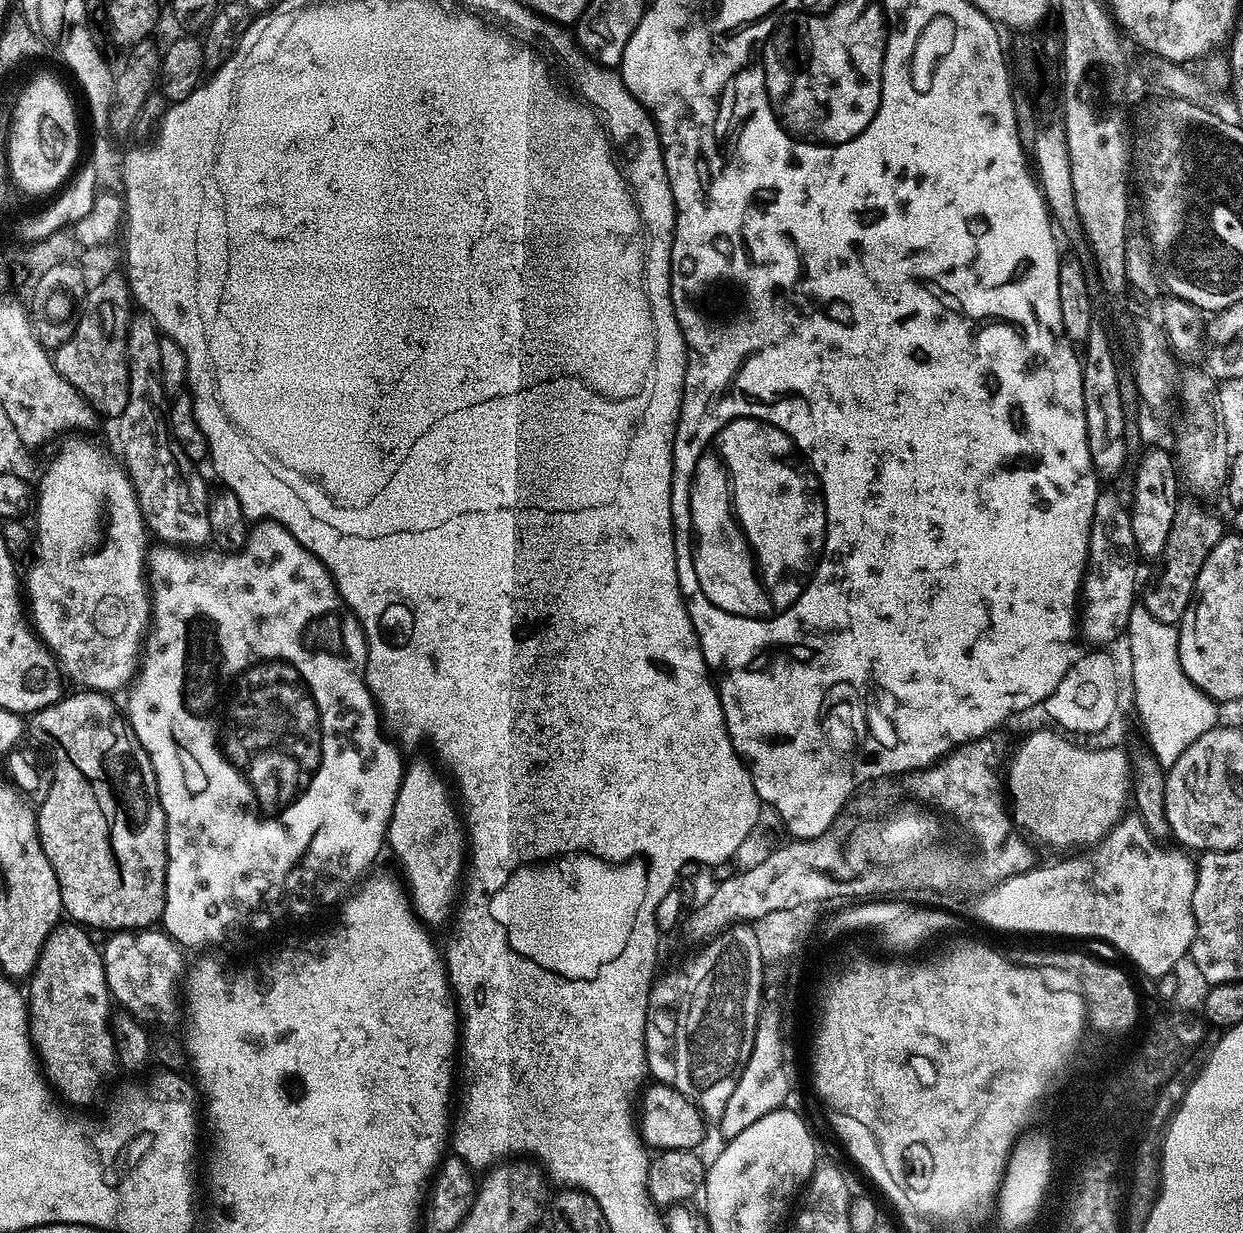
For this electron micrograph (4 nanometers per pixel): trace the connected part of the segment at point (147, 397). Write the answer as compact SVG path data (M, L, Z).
M143 314L131 317L130 328L133 333L150 330L153 333L148 332L145 336L136 337L133 335L127 341L128 401L126 410L122 410L122 414L115 421L116 444L120 447L121 456L119 459L128 474L128 481L134 486L140 513L151 535L153 532L162 539L159 541L170 546L207 545L210 540L210 524L206 518L196 520L192 492L188 489L187 482L180 477L180 468L176 465L177 453L168 431L165 393L160 379L160 346L157 333L153 331L152 319Z

